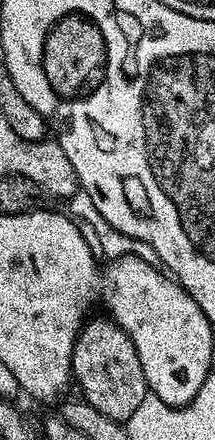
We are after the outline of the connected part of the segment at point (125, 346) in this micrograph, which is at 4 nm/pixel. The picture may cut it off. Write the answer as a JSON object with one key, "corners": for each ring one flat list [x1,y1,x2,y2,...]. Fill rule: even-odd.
{"corners":[[109,318,103,320,87,319,78,331,76,346,72,350,72,366,70,367,73,383,78,384,81,399,96,406,100,414,108,414,108,418,125,422,136,414,140,402,148,395,146,387,147,370,140,366,140,354,136,354,136,346,132,346,132,338,120,325]]}

